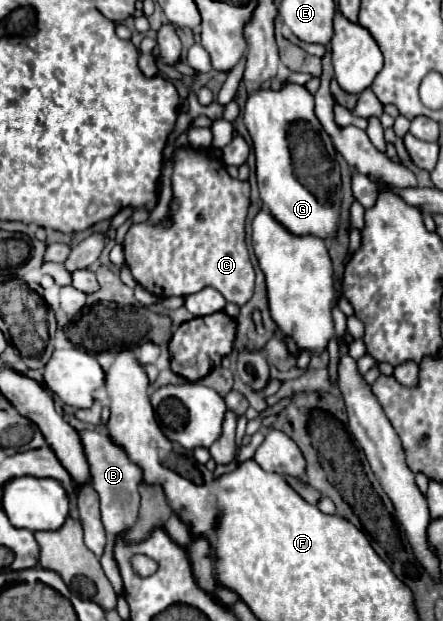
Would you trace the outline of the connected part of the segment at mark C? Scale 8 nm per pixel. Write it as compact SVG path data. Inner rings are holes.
M179 147L173 161L171 225L165 227L163 221L155 225L135 223L123 241L125 261L135 281L157 297L187 297L203 287L213 287L227 301L245 305L255 285L255 271L245 245L249 181L233 179L211 149Z

